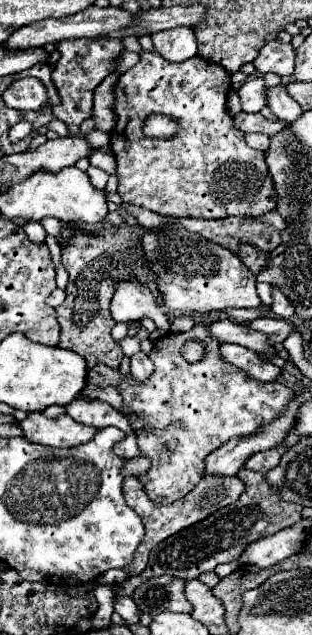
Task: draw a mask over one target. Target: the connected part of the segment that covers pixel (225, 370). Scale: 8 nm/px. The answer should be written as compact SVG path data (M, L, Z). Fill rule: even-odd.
M197 323L185 333L167 333L153 343L149 353L155 369L143 383L131 375L121 375L119 369L97 363L87 373L87 383L95 387L117 387L123 405L121 413L129 419L141 457L151 461L145 475L137 479L147 497L155 503L167 505L185 497L205 475L205 459L209 453L225 445L231 437L245 437L255 433L285 411L293 391L277 381L277 387L251 379L247 373L231 363L225 363L219 353L219 343L211 337L205 323ZM187 339L197 339L207 345L207 355L199 363L187 363L181 357L181 347Z

